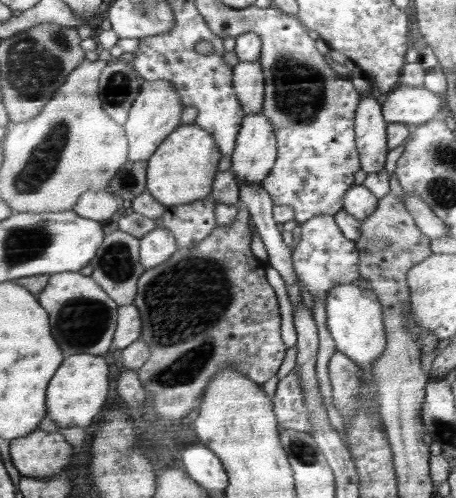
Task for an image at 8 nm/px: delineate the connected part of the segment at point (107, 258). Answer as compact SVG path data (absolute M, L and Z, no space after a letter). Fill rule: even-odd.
M120 229L114 230L111 234L106 235L96 256L90 261L90 266L93 268L91 277L101 283L106 294L109 294L110 298L113 298L114 302L120 306L133 304L137 294L138 277L145 271L139 261L139 242L138 237L128 234L128 232Z

